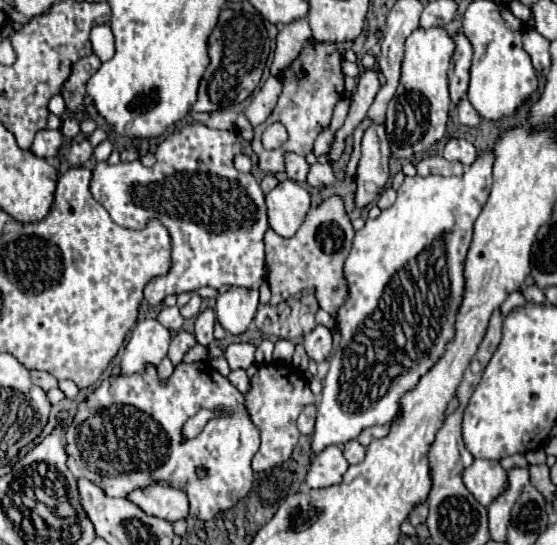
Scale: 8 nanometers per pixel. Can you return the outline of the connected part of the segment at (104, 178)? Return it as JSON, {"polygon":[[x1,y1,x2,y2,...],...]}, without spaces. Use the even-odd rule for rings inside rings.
{"polygon":[[188,123,158,145,154,167,144,167,140,159,118,165,96,165,92,173,92,195,106,207,116,225,138,231,144,229,150,219,158,219,170,233,170,269,166,275,154,277,144,289,144,299,150,305,160,305,166,295,194,293,206,285,214,289,224,285,258,289,266,283,268,265,264,257,264,233,268,231,268,217,264,193,250,173,236,171,232,159,238,153,240,141,234,131,218,131,202,123]]}

